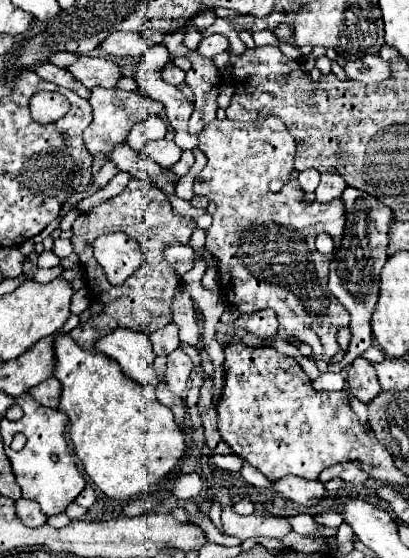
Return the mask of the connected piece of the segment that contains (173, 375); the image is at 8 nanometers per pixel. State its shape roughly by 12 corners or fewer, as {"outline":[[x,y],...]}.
{"outline":[[181,349],[167,355],[165,381],[185,397],[193,361]]}

